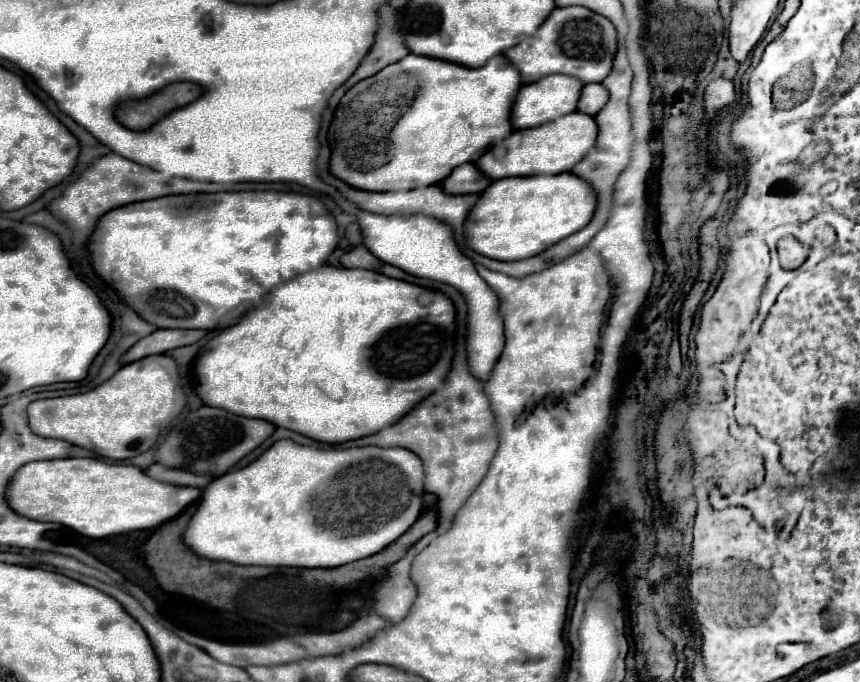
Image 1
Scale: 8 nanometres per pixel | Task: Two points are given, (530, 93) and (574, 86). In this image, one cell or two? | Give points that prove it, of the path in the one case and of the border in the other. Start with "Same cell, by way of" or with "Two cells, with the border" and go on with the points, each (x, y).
Same cell, by way of (539, 97)

